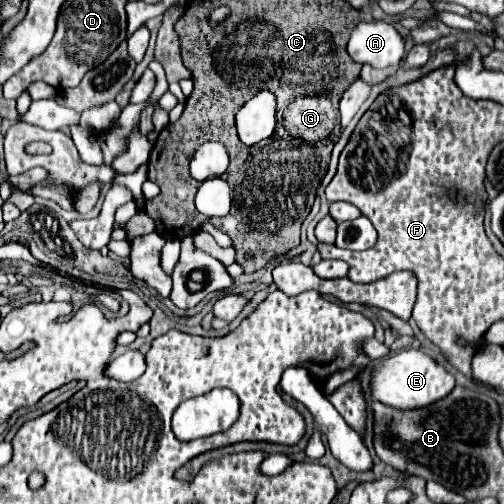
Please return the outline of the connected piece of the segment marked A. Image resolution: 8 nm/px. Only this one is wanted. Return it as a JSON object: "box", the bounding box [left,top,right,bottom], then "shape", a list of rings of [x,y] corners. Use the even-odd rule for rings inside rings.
{"box":[348,22,404,68],"shape":[[[364,22],[352,30],[348,54],[358,64],[372,68],[388,68],[400,64],[404,50],[402,36],[386,22]]]}

